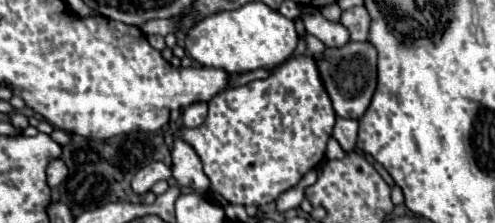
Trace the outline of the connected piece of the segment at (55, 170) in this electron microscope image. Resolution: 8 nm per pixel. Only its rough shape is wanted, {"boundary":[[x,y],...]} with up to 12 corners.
{"boundary":[[62,159],[48,165],[48,185],[56,185],[66,177]]}

